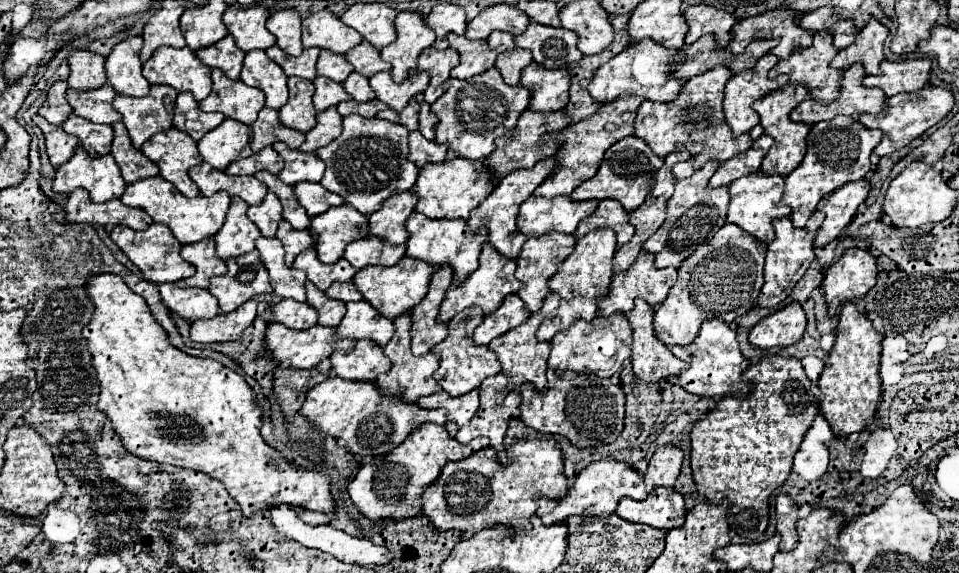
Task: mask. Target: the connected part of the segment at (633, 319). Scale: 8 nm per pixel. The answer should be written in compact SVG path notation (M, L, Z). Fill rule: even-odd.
M642 298L634 302L628 320L634 328L634 344L632 344L632 370L638 380L644 384L656 384L670 376L678 376L686 364L674 358L672 352L654 336L652 328L654 310Z

